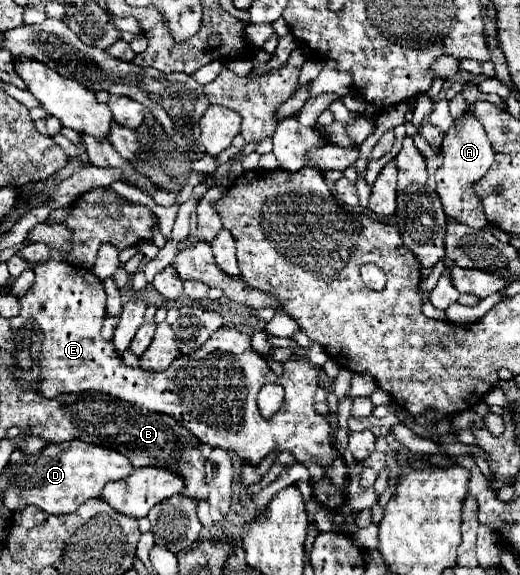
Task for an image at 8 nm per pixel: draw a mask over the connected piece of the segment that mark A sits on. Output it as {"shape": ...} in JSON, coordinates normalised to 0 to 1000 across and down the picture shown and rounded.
{"shape":[[[902,183],[894,190],[894,197],[887,203],[875,207],[871,221],[860,228],[856,245],[848,252],[848,266],[852,266],[852,287],[840,294],[840,336],[848,339],[852,360],[860,360],[860,377],[879,381],[910,398],[929,398],[937,391],[933,374],[929,374],[929,360],[921,353],[921,346],[910,336],[910,318],[921,315],[937,294],[948,283],[948,256],[944,245],[937,242],[937,231],[929,228],[929,217],[921,214],[921,207],[902,193]]]}

